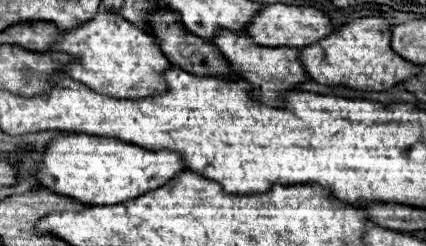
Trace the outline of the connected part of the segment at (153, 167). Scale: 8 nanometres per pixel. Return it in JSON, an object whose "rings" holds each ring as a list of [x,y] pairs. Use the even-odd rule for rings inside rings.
{"rings":[[[60,135],[44,153],[40,183],[86,205],[116,205],[140,197],[184,171],[184,159],[174,151],[148,151],[134,143],[92,135]]]}

